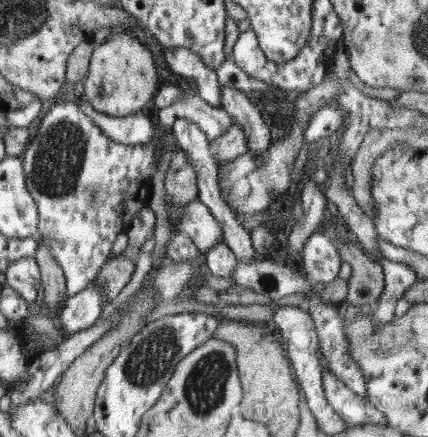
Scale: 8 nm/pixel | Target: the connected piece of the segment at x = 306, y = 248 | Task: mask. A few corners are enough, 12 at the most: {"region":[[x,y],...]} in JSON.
{"region":[[312,233],[301,250],[301,273],[332,282],[342,255],[332,239]]}

